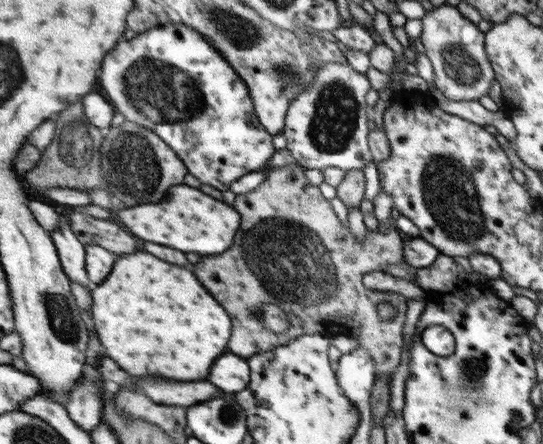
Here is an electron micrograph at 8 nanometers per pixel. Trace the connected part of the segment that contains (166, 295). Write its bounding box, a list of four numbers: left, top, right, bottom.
[91,251,233,381]

